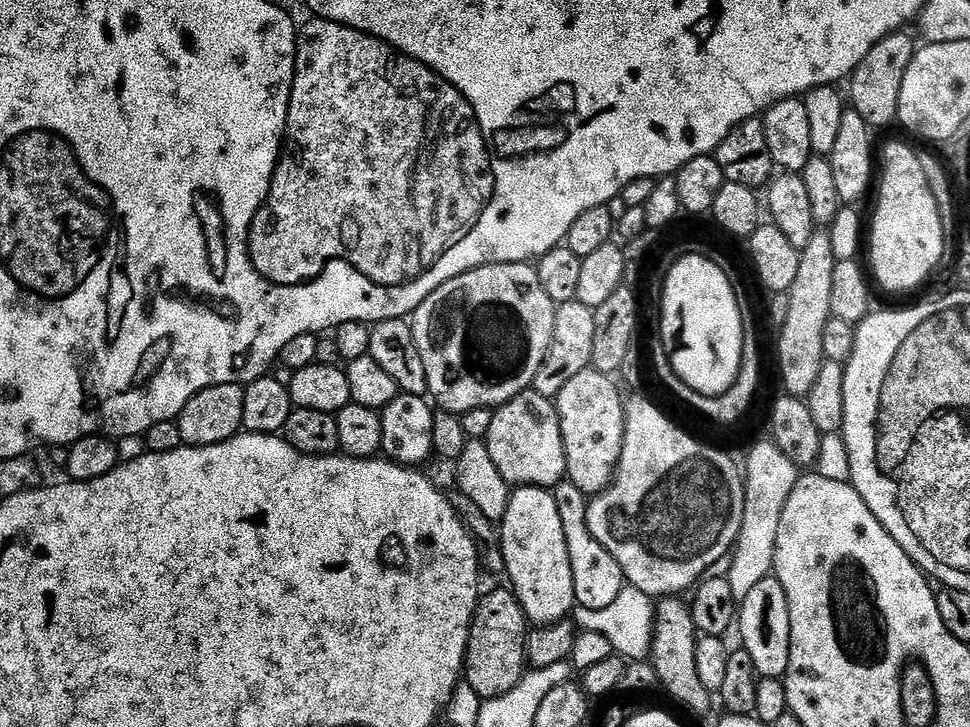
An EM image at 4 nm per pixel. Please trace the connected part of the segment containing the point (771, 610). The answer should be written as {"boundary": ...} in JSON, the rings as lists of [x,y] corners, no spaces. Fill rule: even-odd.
{"boundary":[[[775,578],[764,579],[743,593],[738,608],[738,628],[743,651],[750,654],[757,673],[761,677],[783,677],[788,670],[788,647],[790,646],[790,610],[784,587]]]}

